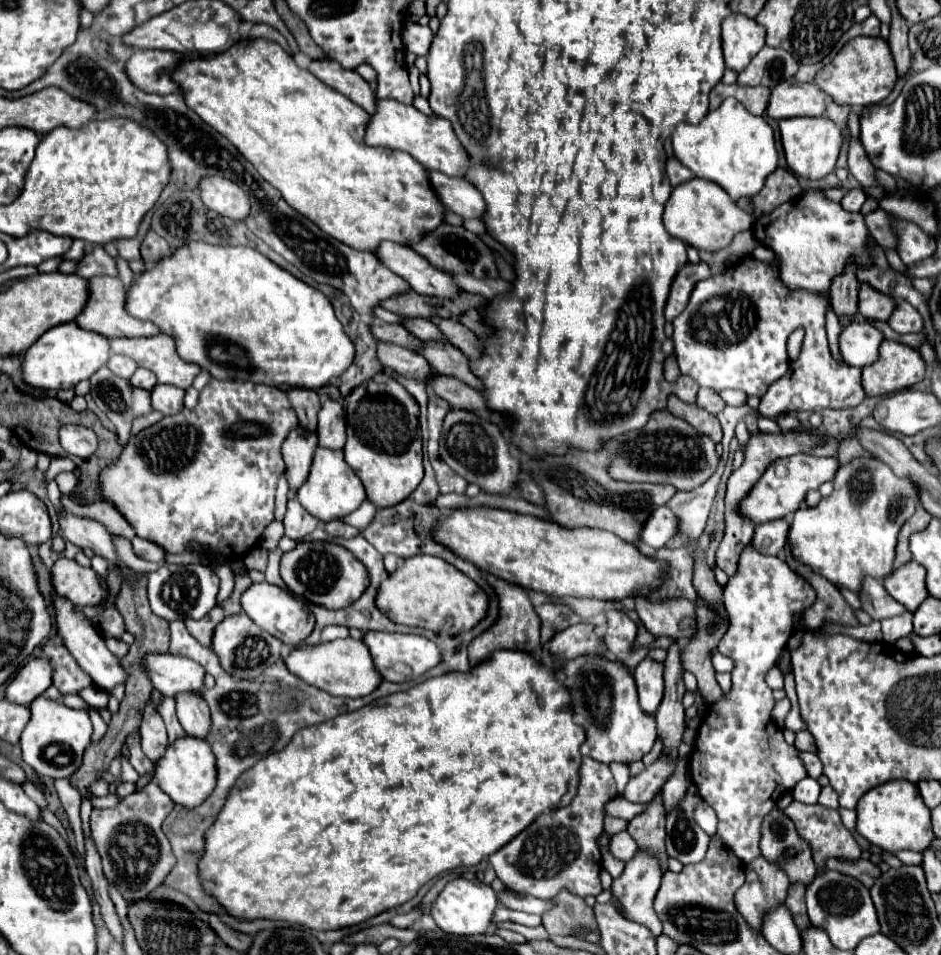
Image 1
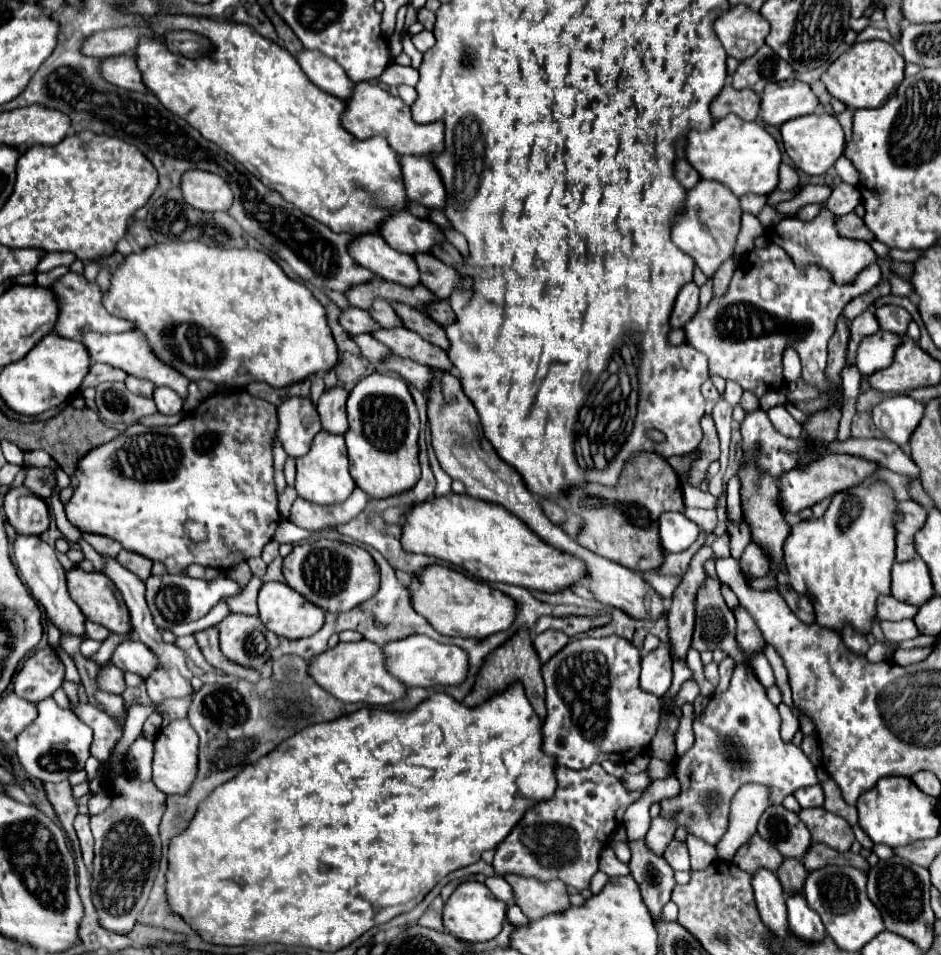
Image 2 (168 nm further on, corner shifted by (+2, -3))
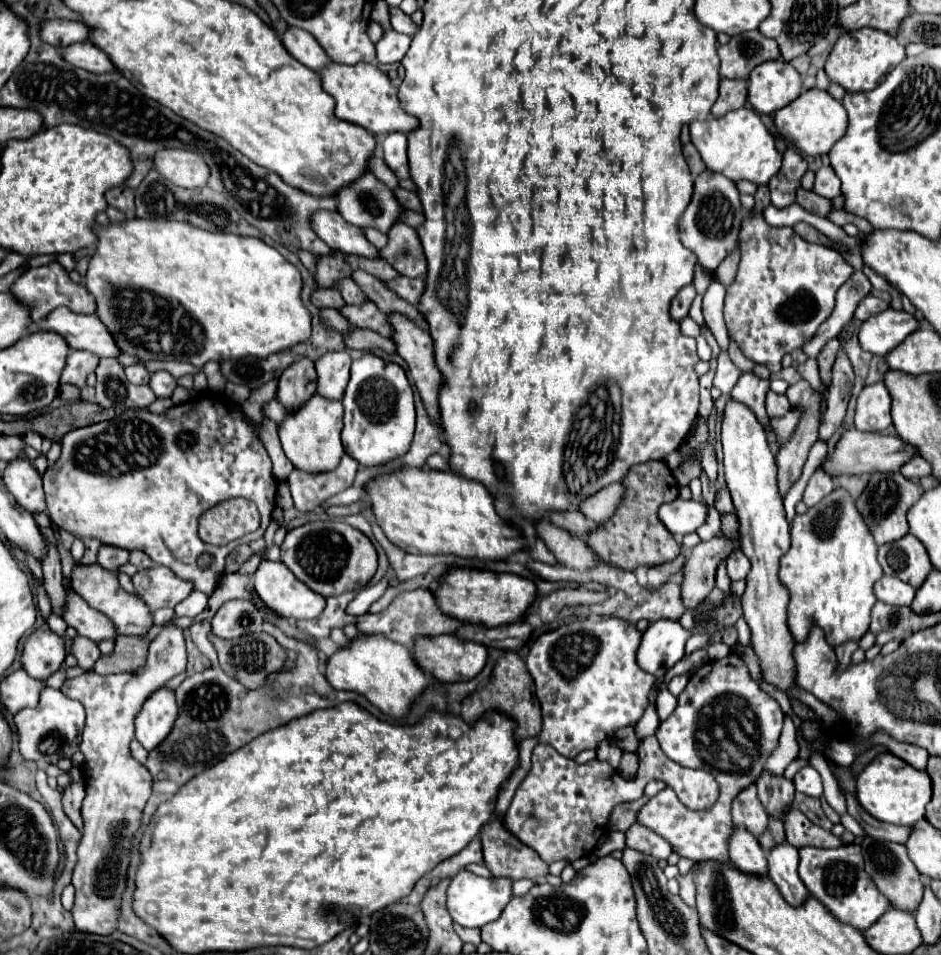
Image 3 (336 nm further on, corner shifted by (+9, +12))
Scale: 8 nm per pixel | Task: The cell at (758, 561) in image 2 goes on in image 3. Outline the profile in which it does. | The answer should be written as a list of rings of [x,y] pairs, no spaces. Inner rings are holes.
[[[737,551],[735,555],[731,555],[731,557],[727,559],[727,575],[729,575],[731,581],[745,579],[747,573],[749,573],[749,569],[751,569],[749,559],[747,559],[741,551]]]

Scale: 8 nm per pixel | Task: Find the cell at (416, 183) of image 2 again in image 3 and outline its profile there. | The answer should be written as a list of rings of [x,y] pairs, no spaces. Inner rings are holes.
[[[389,133],[381,141],[385,163],[397,175],[397,179],[409,179],[409,165],[407,165],[407,137],[405,133]]]

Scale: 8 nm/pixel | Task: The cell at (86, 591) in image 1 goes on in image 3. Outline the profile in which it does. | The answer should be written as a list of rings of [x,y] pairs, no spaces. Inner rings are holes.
[[[75,565],[73,569],[73,577],[71,577],[71,587],[77,589],[77,593],[97,611],[101,611],[103,615],[107,615],[113,625],[117,625],[117,635],[135,635],[135,637],[145,637],[149,633],[149,629],[153,627],[153,615],[149,611],[149,607],[141,601],[141,597],[137,597],[135,593],[129,593],[125,589],[121,589],[119,581],[117,581],[117,573],[101,569],[99,565]]]

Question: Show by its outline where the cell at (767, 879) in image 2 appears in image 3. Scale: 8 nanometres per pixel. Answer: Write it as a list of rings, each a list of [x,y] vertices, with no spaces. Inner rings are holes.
[[[733,825],[733,833],[729,837],[729,859],[737,869],[745,873],[767,873],[767,857],[759,841],[747,829],[737,829],[737,825]]]

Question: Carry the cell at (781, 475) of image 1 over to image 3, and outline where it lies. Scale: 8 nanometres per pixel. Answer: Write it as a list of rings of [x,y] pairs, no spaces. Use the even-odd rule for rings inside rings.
[[[849,429],[835,447],[835,453],[831,459],[823,461],[823,467],[833,477],[837,475],[861,475],[861,473],[873,473],[873,471],[899,471],[901,465],[905,465],[909,459],[917,455],[917,447],[911,443],[905,443],[901,437],[891,437],[883,433],[863,433],[857,429]]]

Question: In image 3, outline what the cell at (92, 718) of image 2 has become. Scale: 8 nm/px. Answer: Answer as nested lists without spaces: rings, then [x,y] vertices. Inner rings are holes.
[[[175,617],[167,621],[151,641],[147,663],[141,669],[119,675],[97,675],[89,671],[75,679],[67,679],[61,687],[67,697],[81,701],[87,711],[79,745],[79,751],[85,755],[85,799],[81,807],[85,825],[77,847],[77,865],[73,869],[75,905],[71,909],[75,931],[81,933],[111,935],[117,929],[131,837],[139,829],[141,809],[151,795],[151,775],[147,767],[129,753],[129,743],[135,735],[135,715],[153,691],[185,671],[187,665],[183,629],[175,627],[173,621]]]

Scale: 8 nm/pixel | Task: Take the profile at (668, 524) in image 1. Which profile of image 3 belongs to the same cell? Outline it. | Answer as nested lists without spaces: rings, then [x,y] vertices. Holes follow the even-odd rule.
[[[675,499],[661,505],[659,517],[673,535],[687,535],[707,521],[707,505],[693,499]]]

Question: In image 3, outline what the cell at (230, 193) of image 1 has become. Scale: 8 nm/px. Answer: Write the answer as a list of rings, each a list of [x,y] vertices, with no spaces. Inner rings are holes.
[[[161,149],[161,153],[155,153],[153,157],[155,169],[173,185],[195,189],[207,185],[209,179],[209,167],[201,159],[201,155],[185,149]]]

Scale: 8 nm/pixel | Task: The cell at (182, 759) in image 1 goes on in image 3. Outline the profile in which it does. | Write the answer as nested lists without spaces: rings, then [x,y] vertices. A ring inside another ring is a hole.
[[[167,687],[157,689],[145,705],[141,705],[141,713],[135,717],[135,739],[147,749],[155,749],[173,729],[177,719],[177,701],[175,693]]]

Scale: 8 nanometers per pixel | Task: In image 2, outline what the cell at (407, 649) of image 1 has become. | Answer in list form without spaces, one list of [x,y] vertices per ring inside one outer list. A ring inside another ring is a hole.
[[[408,636],[404,640],[394,640],[392,644],[384,644],[384,656],[386,656],[386,668],[392,676],[396,676],[404,686],[434,686],[434,684],[460,684],[466,676],[466,654],[462,648],[452,644],[440,644],[428,636]]]

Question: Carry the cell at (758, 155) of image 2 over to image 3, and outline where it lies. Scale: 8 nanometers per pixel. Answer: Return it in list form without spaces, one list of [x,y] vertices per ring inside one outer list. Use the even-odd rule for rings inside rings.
[[[747,107],[729,111],[719,119],[691,123],[691,141],[701,153],[701,159],[705,161],[707,169],[719,171],[731,181],[747,179],[755,185],[767,185],[769,179],[781,169],[783,155],[775,149],[773,135],[761,123],[759,115]]]

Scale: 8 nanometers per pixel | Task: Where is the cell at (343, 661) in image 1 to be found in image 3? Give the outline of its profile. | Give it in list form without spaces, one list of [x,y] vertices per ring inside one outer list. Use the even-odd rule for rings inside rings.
[[[367,635],[355,639],[345,649],[337,649],[335,655],[331,655],[327,661],[325,677],[333,689],[355,691],[367,697],[371,705],[393,719],[407,717],[411,711],[411,703],[415,703],[415,699],[419,699],[429,685],[425,671],[415,665],[413,655],[403,645],[397,645],[381,635]]]

